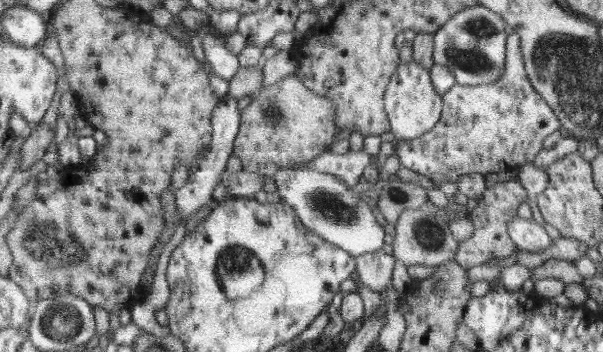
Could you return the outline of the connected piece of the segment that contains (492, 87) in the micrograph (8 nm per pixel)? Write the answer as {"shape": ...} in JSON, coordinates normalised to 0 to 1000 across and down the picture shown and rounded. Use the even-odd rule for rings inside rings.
{"shape":[[[852,91],[842,105],[842,182],[831,222],[799,244],[758,236],[735,270],[735,318],[716,372],[690,395],[658,398],[667,483],[682,480],[726,526],[756,517],[763,497],[829,491],[886,457],[905,389],[932,372],[934,355],[879,230],[864,136],[864,102]]]}

